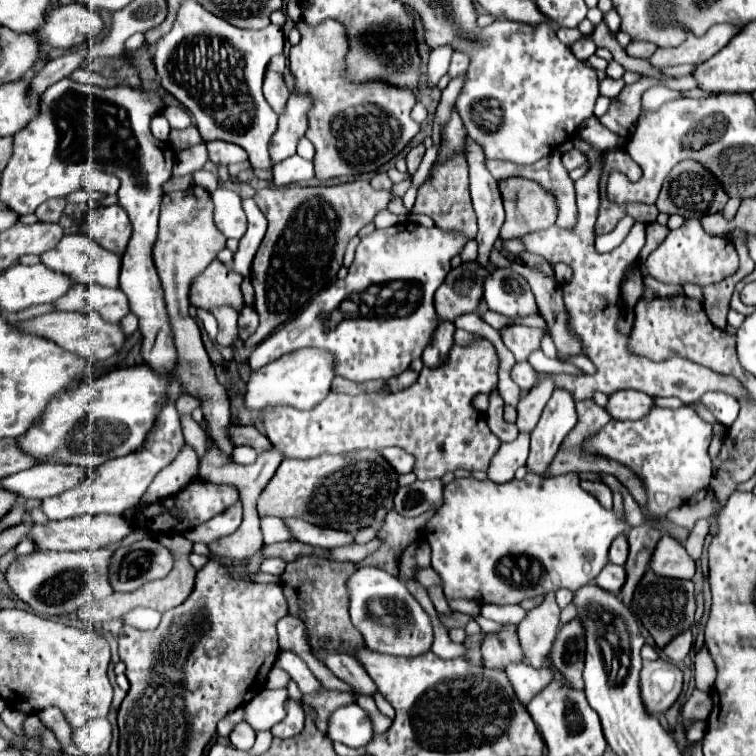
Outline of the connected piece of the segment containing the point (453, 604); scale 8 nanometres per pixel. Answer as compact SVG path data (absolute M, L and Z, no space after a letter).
M447 598L449 602L449 608L455 610L455 612L463 612L463 614L469 614L469 616L477 616L481 612L479 604L477 602L471 602L471 600L465 600L465 598Z

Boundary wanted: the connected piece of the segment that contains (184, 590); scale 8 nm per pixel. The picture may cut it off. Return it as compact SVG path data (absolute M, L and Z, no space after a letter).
M167 536L167 538L159 538L159 542L167 548L173 550L173 554L177 556L175 558L175 570L169 572L167 578L163 580L153 580L153 582L147 582L143 584L141 588L133 590L133 592L115 592L107 602L107 612L113 612L113 616L123 616L125 612L133 610L133 608L139 608L139 606L145 606L145 608L153 608L157 612L165 612L165 610L171 610L175 606L179 606L183 600L187 600L187 596L191 594L193 590L193 580L195 580L195 568L187 562L187 552L191 552L191 542L185 540L185 538L179 538L179 536Z

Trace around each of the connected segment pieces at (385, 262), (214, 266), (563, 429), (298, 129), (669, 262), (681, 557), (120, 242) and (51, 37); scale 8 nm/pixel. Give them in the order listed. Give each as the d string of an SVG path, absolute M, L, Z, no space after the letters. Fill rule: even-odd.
M401 222L387 230L375 230L373 234L361 238L357 246L355 260L345 276L345 288L335 288L333 284L319 292L313 302L291 322L279 326L275 334L263 340L249 356L251 370L259 370L275 358L287 354L289 350L299 350L305 346L327 348L335 354L335 370L355 382L393 378L409 368L413 358L419 358L427 342L437 328L437 314L433 306L433 294L443 284L447 272L451 270L451 258L461 252L467 240L459 234L449 234L439 228L423 228L413 222Z
M213 260L197 278L193 278L189 288L189 302L195 308L213 308L213 306L235 306L243 308L241 296L241 280L243 276L233 268L225 268L219 260Z
M555 390L541 414L539 424L531 432L531 454L527 458L527 470L543 476L549 470L561 442L575 424L577 414L573 398L565 390Z
M291 72L285 74L285 84L289 88L289 102L279 116L279 128L271 138L271 158L273 162L281 162L287 156L293 156L297 150L299 138L305 136L307 130L307 112L313 106L313 98L307 94L295 92L295 78Z
M687 218L681 228L671 230L667 234L667 238L649 254L643 266L653 278L663 282L673 282L673 284L695 282L699 286L707 286L733 274L739 268L739 256L735 244L729 238L711 236L705 232L701 220Z
M661 536L651 558L651 570L665 578L691 580L695 576L695 560L681 542L675 542L671 536Z
M119 204L91 210L81 220L79 228L87 236L91 236L99 246L103 246L103 248L107 248L119 256L125 252L125 246L131 238L129 216Z
M67 4L51 10L43 26L37 30L39 40L55 48L73 48L87 42L87 38L101 38L103 18L83 4Z

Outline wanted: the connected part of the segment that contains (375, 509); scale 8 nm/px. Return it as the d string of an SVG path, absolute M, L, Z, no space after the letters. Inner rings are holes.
M357 450L351 454L321 454L309 460L289 460L285 458L275 472L275 478L267 484L263 494L259 496L257 510L259 516L279 516L279 518L303 518L315 526L345 530L349 534L357 534L361 528L383 524L385 516L393 510L393 494L397 492L397 474L391 464L375 450Z

